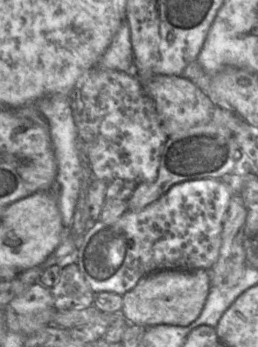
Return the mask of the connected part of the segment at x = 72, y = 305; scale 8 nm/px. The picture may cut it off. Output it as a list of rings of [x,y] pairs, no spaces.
[[[76,262],[62,268],[51,293],[54,310],[86,309],[94,303],[94,292],[80,273]]]

